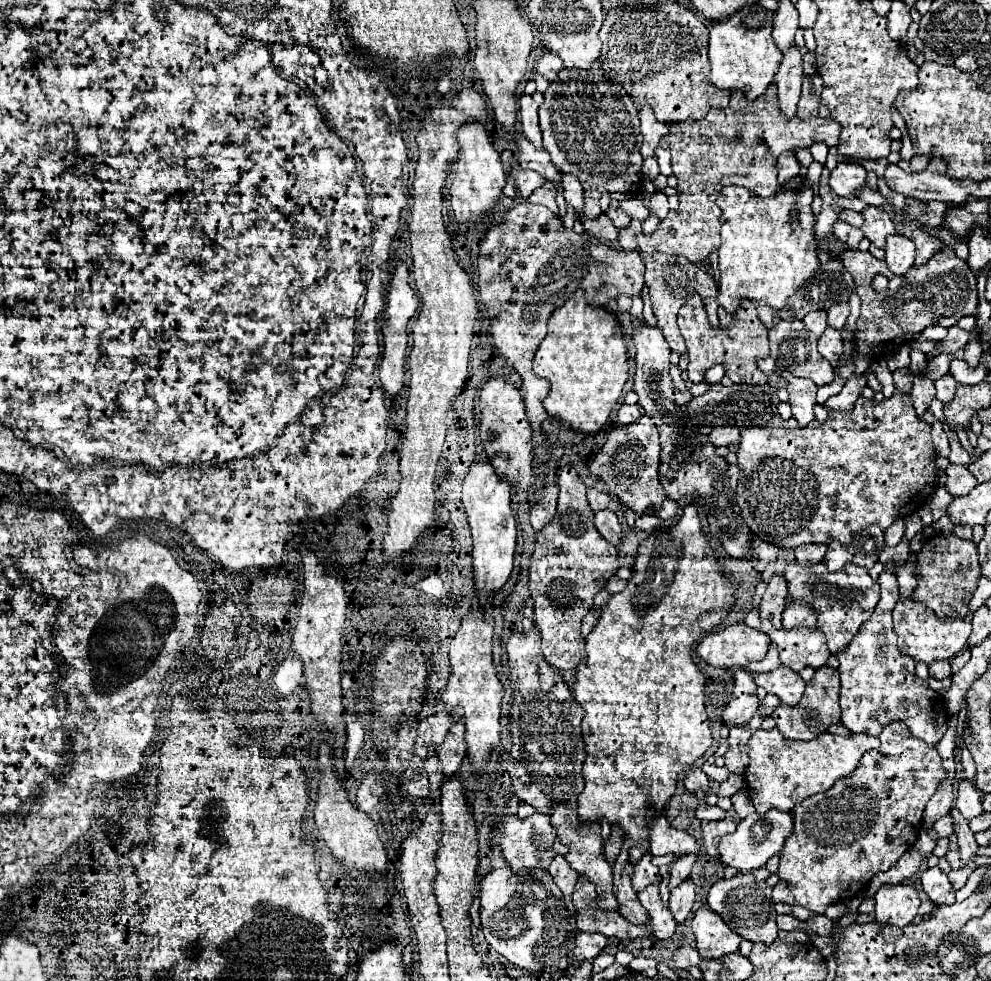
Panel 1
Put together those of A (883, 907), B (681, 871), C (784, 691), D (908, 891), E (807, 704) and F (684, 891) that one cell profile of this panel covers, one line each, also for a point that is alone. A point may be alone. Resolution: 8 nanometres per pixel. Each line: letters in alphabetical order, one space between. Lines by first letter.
A D
B
C
E
F

